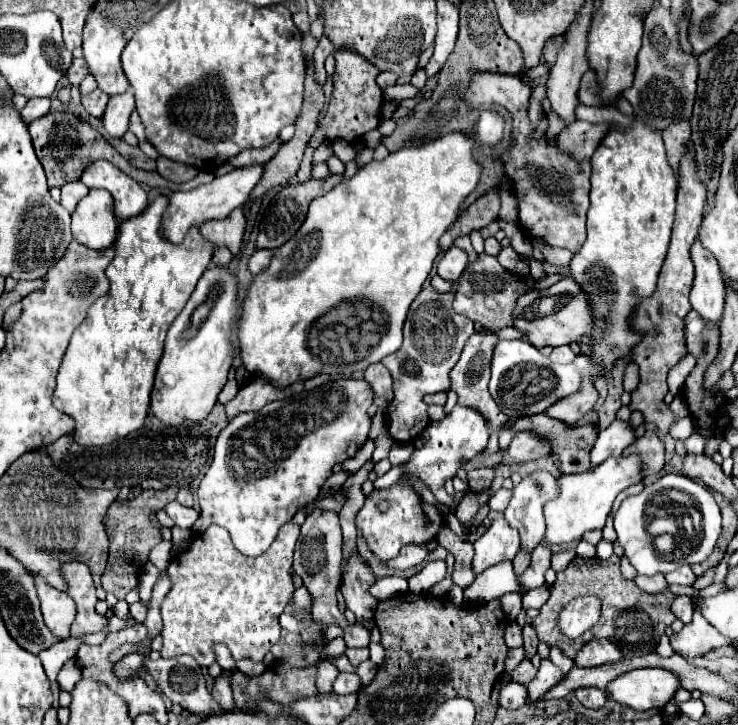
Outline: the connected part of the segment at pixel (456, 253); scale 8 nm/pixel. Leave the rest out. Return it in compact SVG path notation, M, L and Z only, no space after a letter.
M455 245L441 257L439 265L437 265L437 273L439 277L443 277L445 281L457 281L461 277L461 273L467 267L467 253L457 249Z

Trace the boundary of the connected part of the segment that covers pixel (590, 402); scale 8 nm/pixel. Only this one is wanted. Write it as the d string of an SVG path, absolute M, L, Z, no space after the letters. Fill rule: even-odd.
M585 379L581 389L575 395L565 397L559 403L551 405L545 415L551 417L551 419L559 419L559 421L563 421L571 427L571 425L577 425L583 415L593 411L597 399L599 399L597 389L593 387L593 383L589 379Z

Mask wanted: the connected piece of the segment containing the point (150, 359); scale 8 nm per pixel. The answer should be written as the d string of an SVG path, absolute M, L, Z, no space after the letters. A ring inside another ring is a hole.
M159 195L155 201L147 205L147 209L141 215L135 215L119 225L115 241L115 259L105 271L111 289L89 307L85 321L75 329L67 353L63 357L57 375L57 389L53 395L53 403L59 411L75 419L73 435L75 441L83 447L109 445L117 437L125 437L145 423L157 363L163 355L167 327L171 327L175 315L179 315L183 303L187 303L187 299L191 297L191 291L199 281L199 275L203 275L203 271L211 265L213 247L211 243L207 243L207 239L203 239L199 225L191 227L183 243L179 245L167 241L159 233L161 217L167 209L167 203L169 203L167 197Z

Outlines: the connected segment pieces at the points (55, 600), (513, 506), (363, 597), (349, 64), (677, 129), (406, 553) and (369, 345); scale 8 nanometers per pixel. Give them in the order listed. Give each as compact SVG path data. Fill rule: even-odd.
M39 577L35 579L35 583L37 583L37 595L39 595L39 601L41 601L41 611L43 611L43 617L45 617L45 625L59 639L69 637L69 627L75 619L73 599L67 593L49 587Z
M537 469L513 487L513 497L505 509L505 519L521 533L521 547L533 551L545 535L543 507L559 495L559 479Z
M353 553L347 557L343 565L343 575L341 575L341 587L339 591L345 597L347 607L355 613L357 621L373 619L377 601L367 593L369 585L375 583L375 575L367 561L361 559L359 553Z
M339 49L335 51L335 75L333 75L333 95L329 101L329 107L325 111L325 117L321 121L321 127L327 131L327 139L345 139L347 143L357 141L363 133L377 129L381 117L381 103L383 103L383 93L379 85L375 83L375 77L379 75L379 69L373 63L367 63L357 51L353 49Z
M687 121L675 123L663 131L663 141L667 147L667 159L675 171L679 169L679 159L685 153L689 139L691 139L691 127Z
M405 547L403 553L397 559L393 559L391 563L387 561L387 565L395 567L395 569L409 569L409 567L423 563L427 555L429 555L429 551L425 547Z
M481 111L479 121L477 121L477 125L475 125L475 129L471 133L457 131L453 135L437 137L435 141L429 141L429 143L401 147L395 153L389 153L381 161L371 161L371 163L363 165L349 181L343 181L341 185L335 185L329 193L313 199L313 203L309 205L309 211L307 211L307 219L301 225L301 229L297 231L295 239L289 239L285 245L281 245L279 249L273 251L271 265L253 279L253 283L251 283L251 287L247 291L247 297L245 297L245 303L243 303L241 321L239 321L239 355L241 355L243 367L249 373L261 375L273 387L281 387L283 389L283 387L289 387L289 385L293 385L297 381L305 381L305 379L311 379L311 377L321 375L321 373L349 377L351 373L365 371L369 365L379 363L383 357L395 353L401 347L401 343L403 343L403 323L405 323L409 305L419 295L425 279L431 273L433 261L439 255L439 239L459 219L463 201L479 185L483 167L481 167L479 161L475 161L473 151L479 149L479 145L497 145L497 143L501 143L503 127L505 127L505 119L497 111Z

